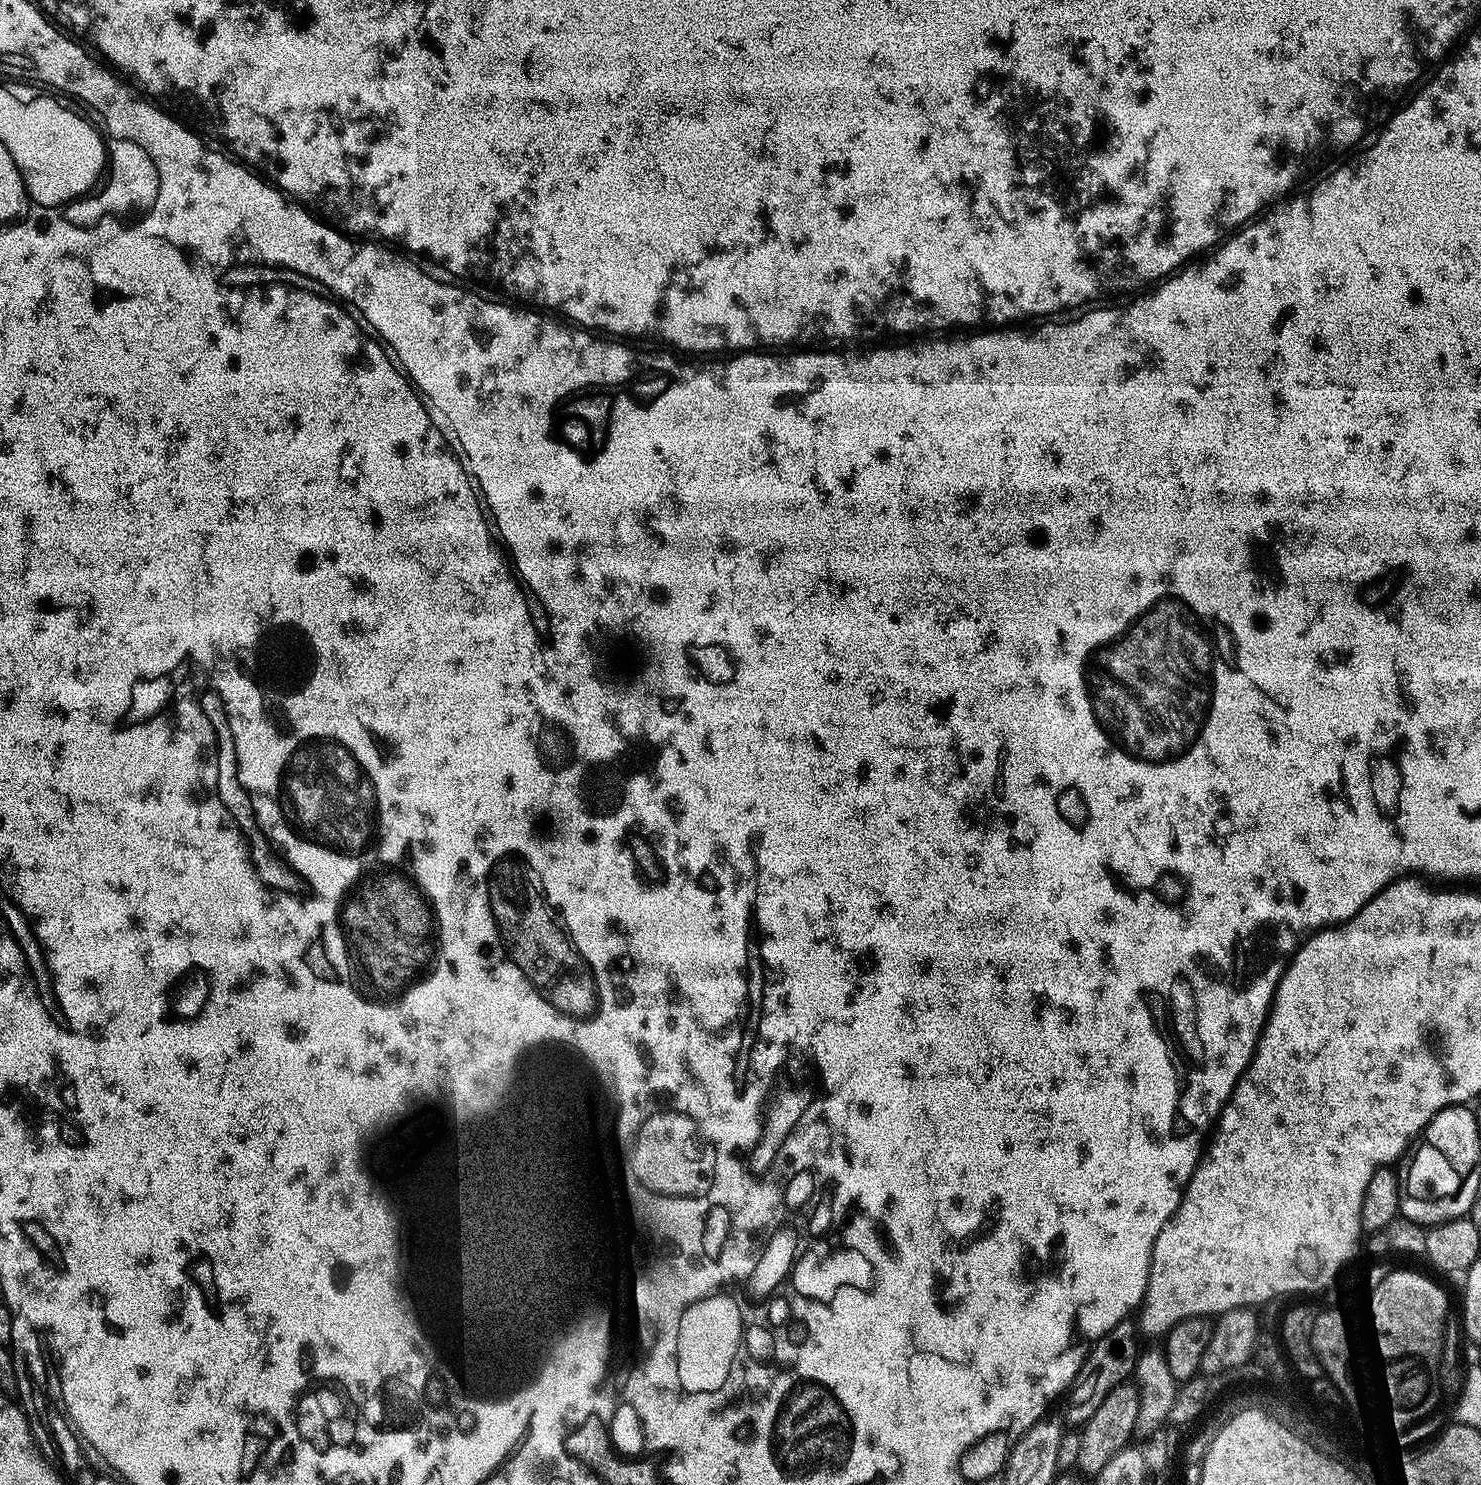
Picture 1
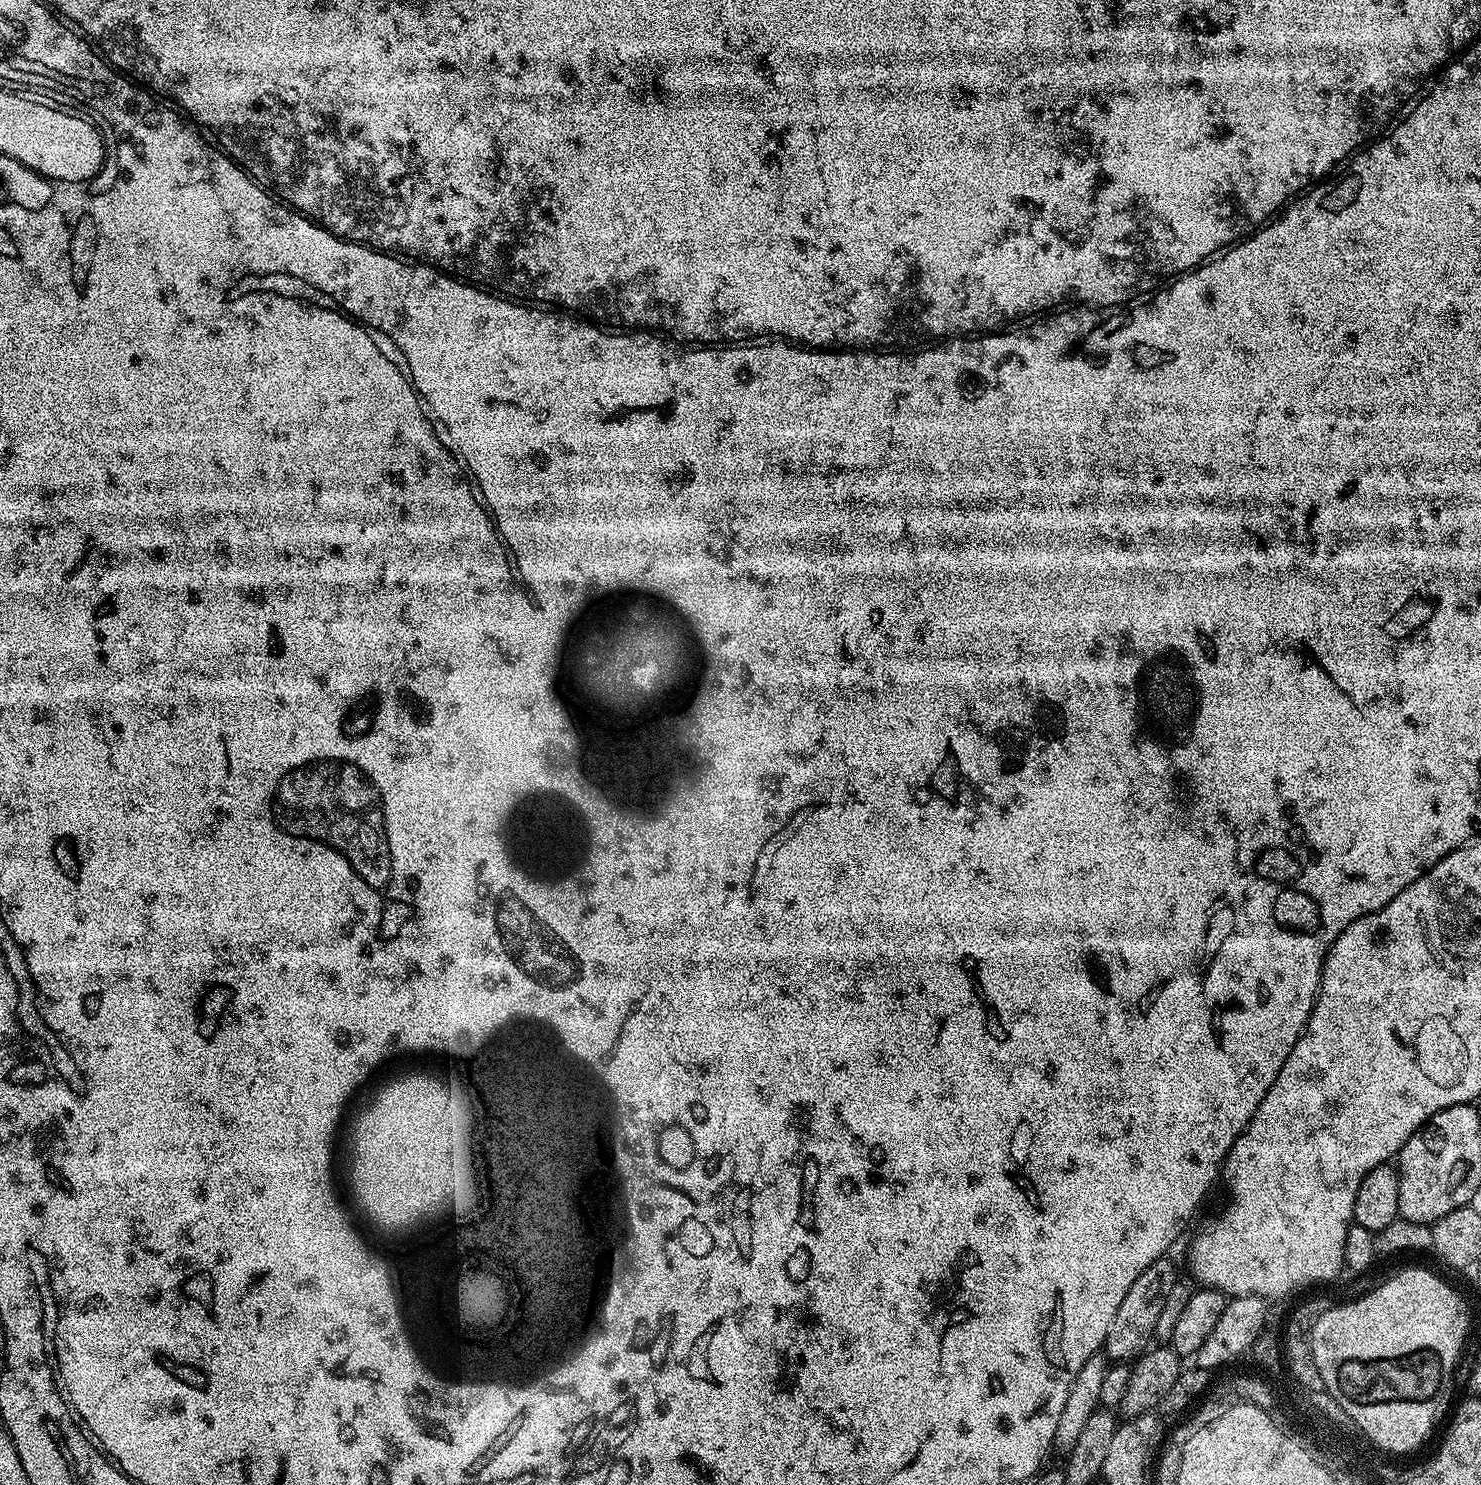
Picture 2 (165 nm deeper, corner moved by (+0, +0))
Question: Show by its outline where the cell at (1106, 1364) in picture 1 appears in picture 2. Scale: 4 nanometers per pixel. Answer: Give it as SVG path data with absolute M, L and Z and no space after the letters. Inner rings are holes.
M1167 1255L1159 1256L1126 1290L1126 1298L1122 1298L1114 1322L1110 1322L1110 1330L1104 1339L1103 1355L1112 1362L1132 1362L1137 1359L1153 1343L1156 1334L1156 1323L1162 1314L1162 1305L1166 1302L1166 1294L1170 1294L1172 1287L1178 1282L1176 1268L1168 1261Z

